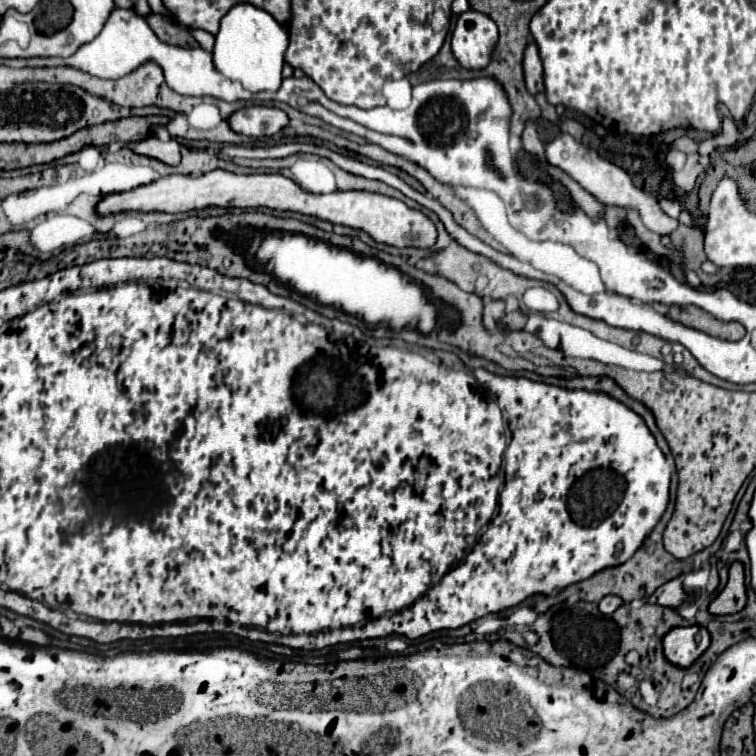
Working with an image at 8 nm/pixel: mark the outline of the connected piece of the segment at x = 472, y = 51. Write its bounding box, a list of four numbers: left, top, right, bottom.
[451,11,497,69]

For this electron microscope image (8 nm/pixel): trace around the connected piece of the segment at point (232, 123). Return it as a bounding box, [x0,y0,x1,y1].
[229,105,289,137]

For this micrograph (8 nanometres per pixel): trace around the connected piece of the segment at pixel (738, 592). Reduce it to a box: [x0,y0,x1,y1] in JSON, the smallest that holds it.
[709,561,745,615]

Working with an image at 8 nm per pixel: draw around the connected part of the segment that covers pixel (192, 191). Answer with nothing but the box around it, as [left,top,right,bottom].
[97,169,437,247]

